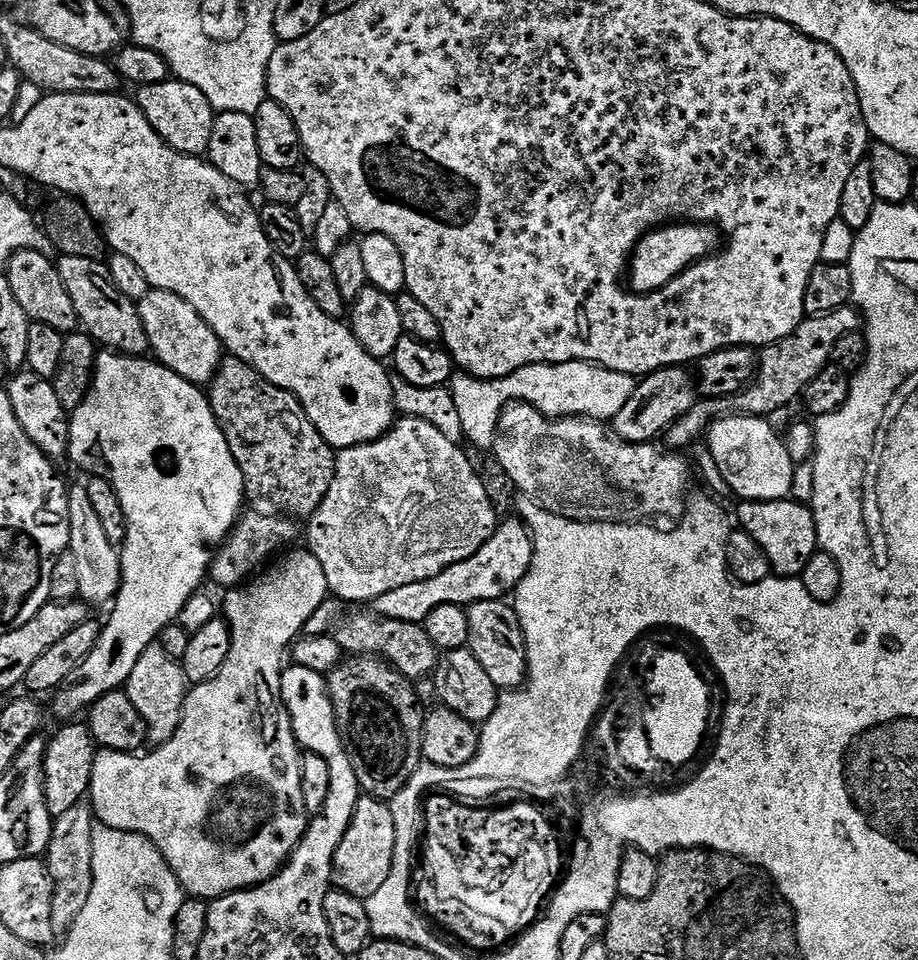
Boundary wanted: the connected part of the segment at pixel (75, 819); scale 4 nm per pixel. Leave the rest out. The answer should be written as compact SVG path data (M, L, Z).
M87 803L75 804L66 814L55 817L52 826L52 837L48 843L46 863L48 873L54 886L54 902L52 903L52 930L56 934L67 933L76 920L78 914L82 914L82 906L86 906L86 898L90 898L90 886L94 886L94 850L92 849L92 825L94 813Z

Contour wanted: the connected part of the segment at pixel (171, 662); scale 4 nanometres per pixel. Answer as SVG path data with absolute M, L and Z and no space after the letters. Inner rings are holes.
M159 642L152 644L146 650L142 650L138 662L134 662L134 670L130 673L126 691L130 702L134 702L138 714L142 714L146 722L149 745L159 746L174 738L182 722L184 703L190 691L181 661L170 658L170 654Z

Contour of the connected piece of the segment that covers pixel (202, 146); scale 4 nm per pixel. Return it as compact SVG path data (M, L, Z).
M169 78L166 82L157 84L141 84L135 92L135 102L140 107L146 122L150 122L152 129L175 152L198 157L203 157L207 153L210 146L210 134L214 130L218 113L210 106L210 102L206 102L206 94L202 94L198 86L190 86L181 80Z

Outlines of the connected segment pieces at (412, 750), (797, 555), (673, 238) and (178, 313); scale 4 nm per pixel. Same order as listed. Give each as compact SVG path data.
M348 656L343 662L337 664L331 672L327 673L326 679L328 681L328 693L332 699L334 714L336 715L336 729L342 738L346 754L350 758L350 766L354 766L354 774L358 774L361 793L374 796L378 800L390 802L404 789L406 782L410 782L410 778L417 775L422 764L422 730L424 729L426 712L416 693L415 683L407 680L397 668L392 667L387 661L381 660L379 656Z
M791 498L786 500L750 500L741 503L739 506L741 508L736 512L737 518L740 519L739 527L748 532L758 542L758 546L762 546L773 573L780 578L803 577L806 570L806 562L810 562L810 558L816 555L818 551L816 520L812 517L811 507L807 503Z
M672 222L667 226L645 232L644 237L636 243L636 249L632 251L630 267L626 272L627 279L629 281L632 279L631 291L647 294L665 288L674 277L682 275L690 265L713 255L721 240L721 233L713 225L699 222Z
M161 288L149 290L138 302L138 307L142 326L146 326L146 338L151 355L191 384L211 385L226 352L218 334L214 334L214 330L204 321L202 314L198 314L198 310L190 306L190 302L178 298L178 294Z

